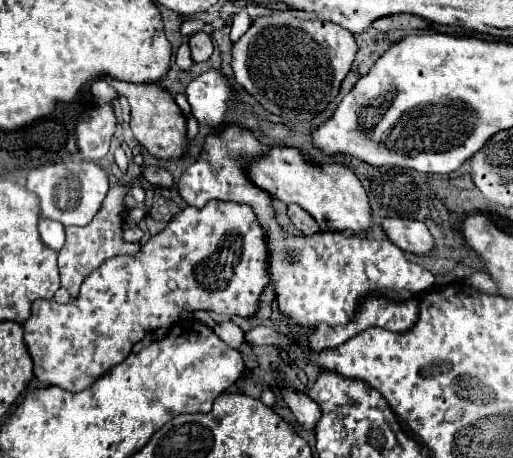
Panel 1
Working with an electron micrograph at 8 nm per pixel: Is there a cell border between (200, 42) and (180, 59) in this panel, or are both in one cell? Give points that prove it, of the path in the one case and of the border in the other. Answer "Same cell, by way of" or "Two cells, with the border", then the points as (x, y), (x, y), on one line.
Two cells, with the border (188, 42), (191, 52), (191, 59), (193, 59), (194, 64)

